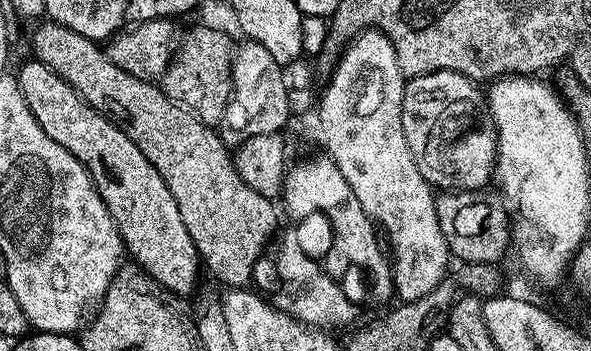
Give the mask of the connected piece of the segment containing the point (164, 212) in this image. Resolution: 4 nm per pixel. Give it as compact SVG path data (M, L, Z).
M31 62L21 65L18 78L22 97L26 97L26 105L30 113L34 113L38 125L42 125L46 137L50 137L50 141L58 141L62 149L66 149L78 162L88 168L88 173L96 184L96 191L102 197L110 217L116 223L120 240L124 242L125 252L137 259L133 260L140 270L165 292L173 291L176 295L186 294L196 283L196 263L198 267L196 246L186 225L182 225L182 213L178 213L178 201L174 201L170 189L166 189L166 181L162 181L158 169L154 169L154 165L146 161L142 149L138 149L138 145L134 145L134 141L130 141L126 133L122 133L119 127L106 118L101 111L94 110L67 81L58 77L58 73L54 73L45 63Z

